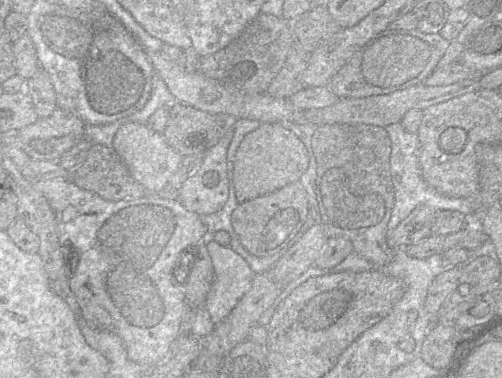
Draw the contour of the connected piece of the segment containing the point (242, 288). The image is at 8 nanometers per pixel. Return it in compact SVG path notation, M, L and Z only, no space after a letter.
M209 238L206 248L213 264L214 280L203 306L216 325L230 314L249 290L255 274L229 246L222 246Z

